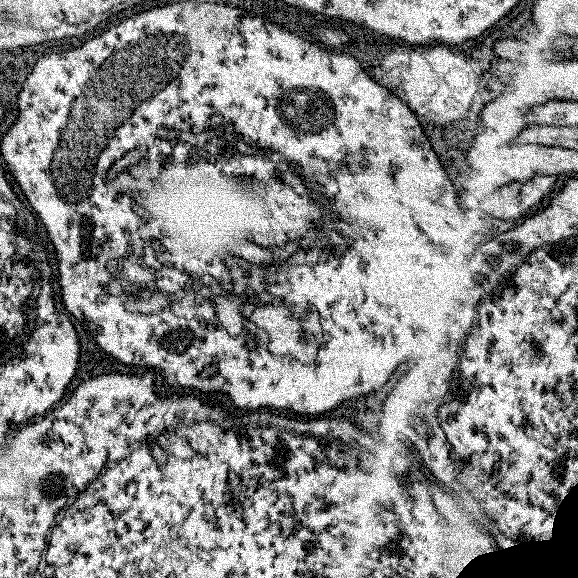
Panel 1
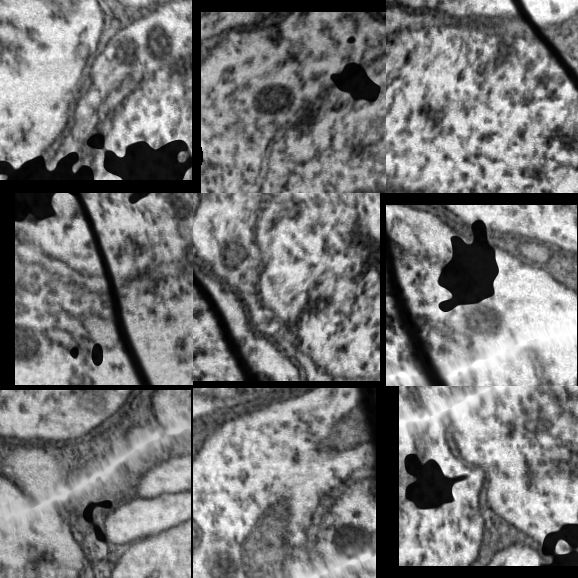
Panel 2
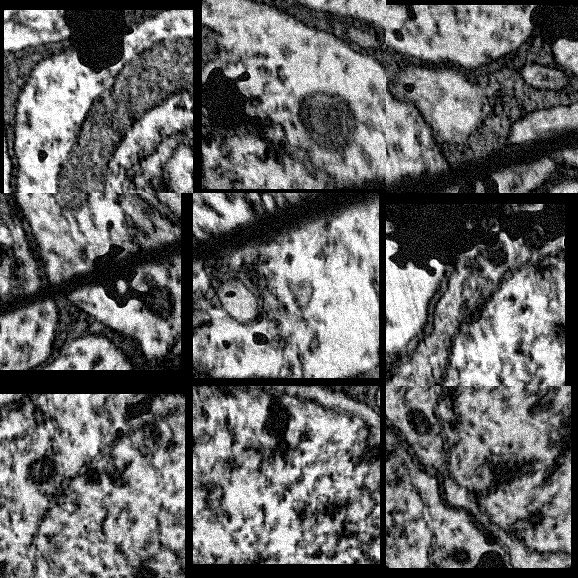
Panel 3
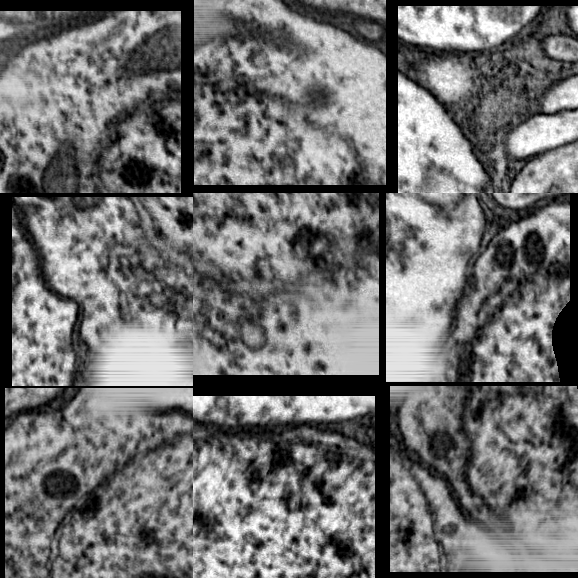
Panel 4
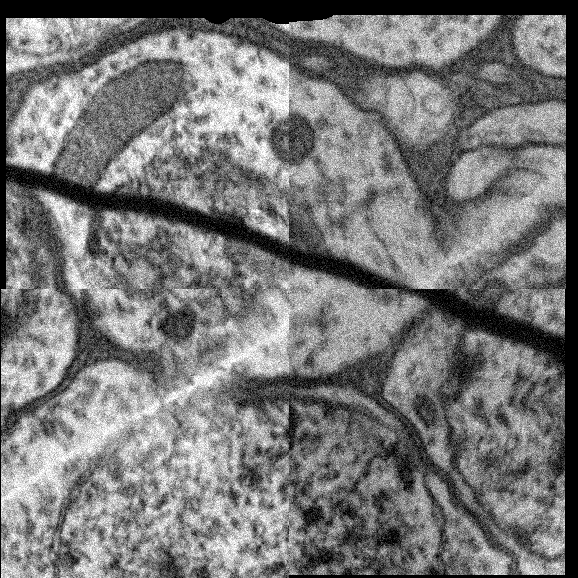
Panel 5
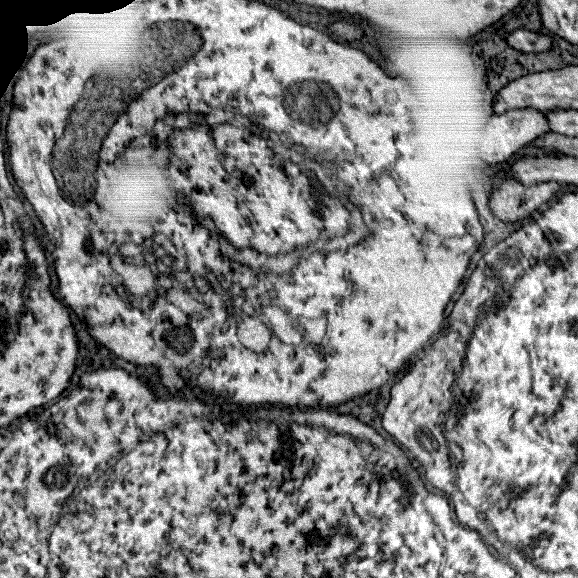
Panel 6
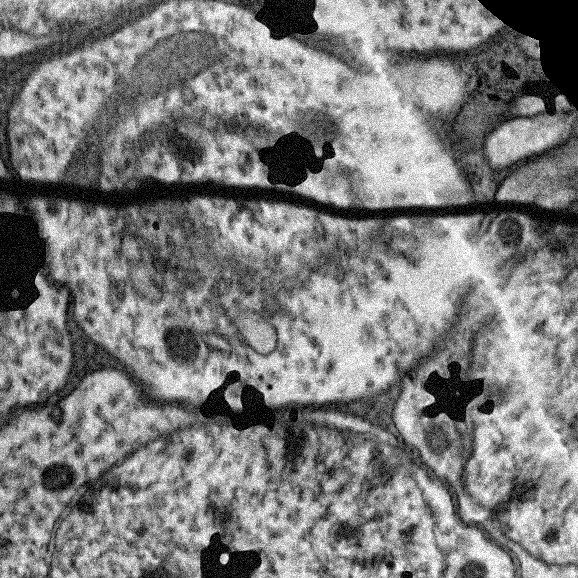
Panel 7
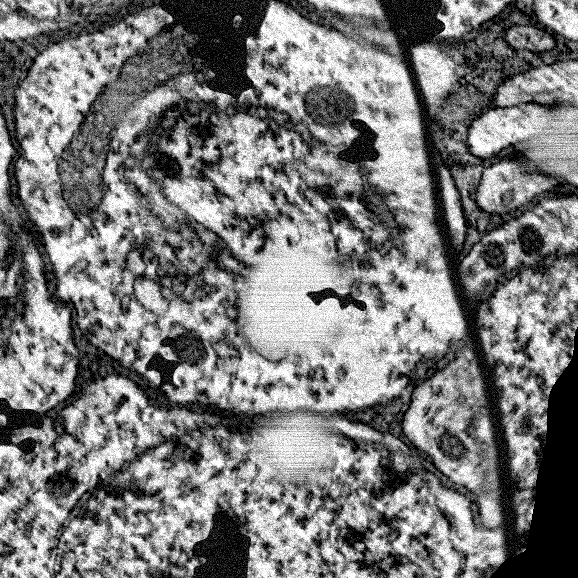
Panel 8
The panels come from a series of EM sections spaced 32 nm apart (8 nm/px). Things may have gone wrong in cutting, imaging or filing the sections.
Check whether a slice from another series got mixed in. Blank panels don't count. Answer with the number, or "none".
none

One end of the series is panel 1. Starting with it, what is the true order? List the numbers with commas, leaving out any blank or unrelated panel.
1, 5, 6, 3, 8, 7, 2, 4

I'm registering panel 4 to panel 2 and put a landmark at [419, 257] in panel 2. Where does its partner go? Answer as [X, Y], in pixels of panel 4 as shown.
[253, 33]

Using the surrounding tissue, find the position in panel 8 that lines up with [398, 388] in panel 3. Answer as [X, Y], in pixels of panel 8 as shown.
[425, 411]

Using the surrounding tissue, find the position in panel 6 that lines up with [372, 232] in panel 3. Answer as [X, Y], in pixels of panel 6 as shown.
[391, 278]

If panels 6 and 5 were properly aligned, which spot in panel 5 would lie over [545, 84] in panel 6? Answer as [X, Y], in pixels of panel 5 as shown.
[520, 117]

